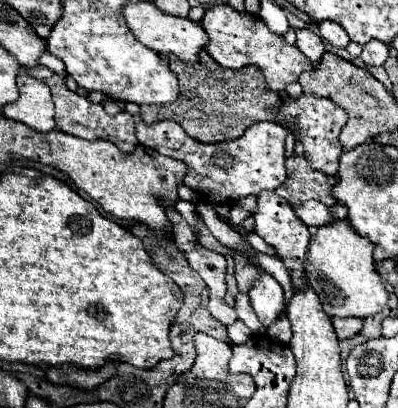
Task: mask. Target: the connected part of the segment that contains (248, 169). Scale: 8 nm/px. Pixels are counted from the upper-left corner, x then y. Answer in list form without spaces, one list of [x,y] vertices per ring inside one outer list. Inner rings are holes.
[[[175,121],[137,123],[137,139],[141,145],[153,147],[155,151],[181,159],[189,165],[185,185],[203,197],[219,197],[225,201],[239,201],[247,195],[259,195],[259,191],[273,191],[285,177],[285,135],[287,131],[273,121],[261,121],[251,125],[241,139],[231,139],[215,145],[201,143],[189,137],[183,127]]]

